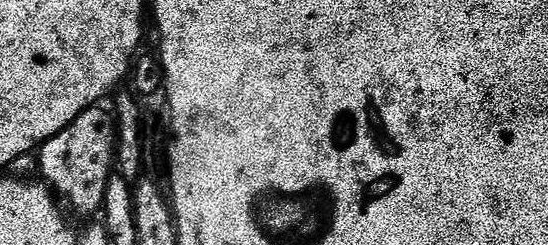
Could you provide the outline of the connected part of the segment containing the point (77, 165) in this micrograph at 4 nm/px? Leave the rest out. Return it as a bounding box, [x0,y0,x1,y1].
[38,105,119,216]

